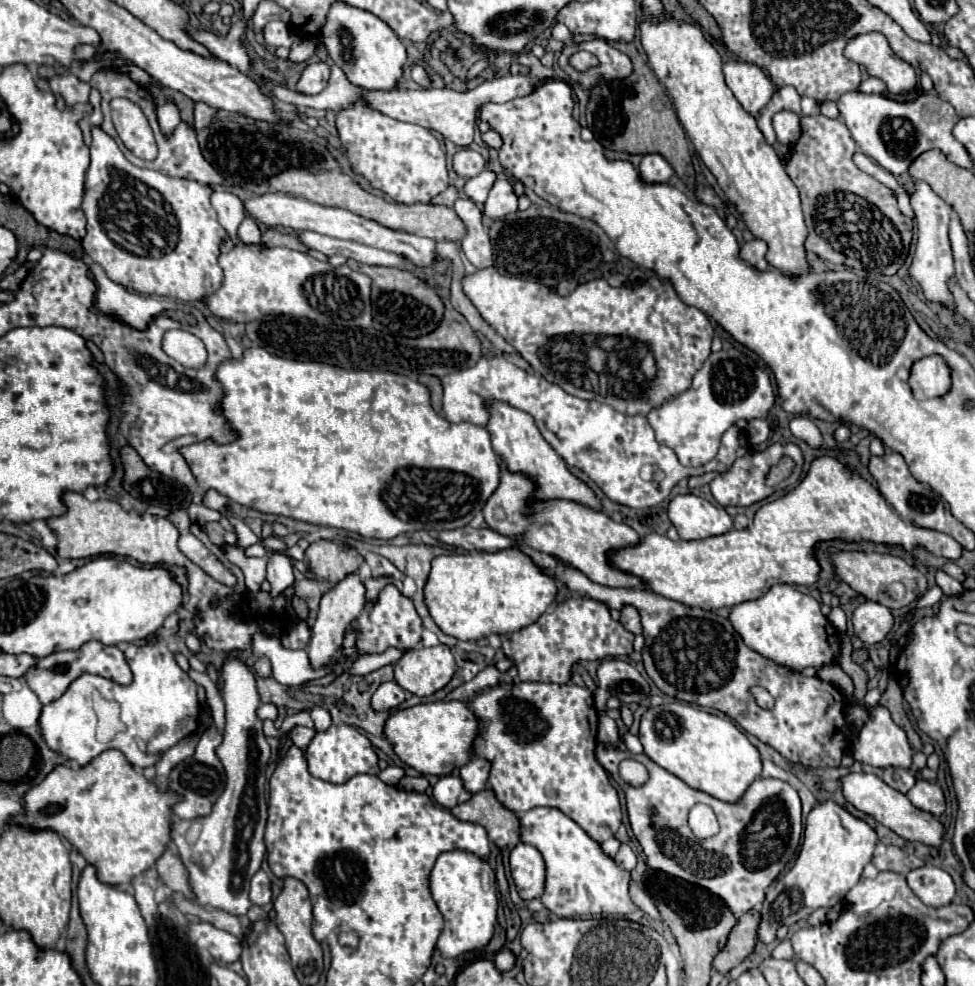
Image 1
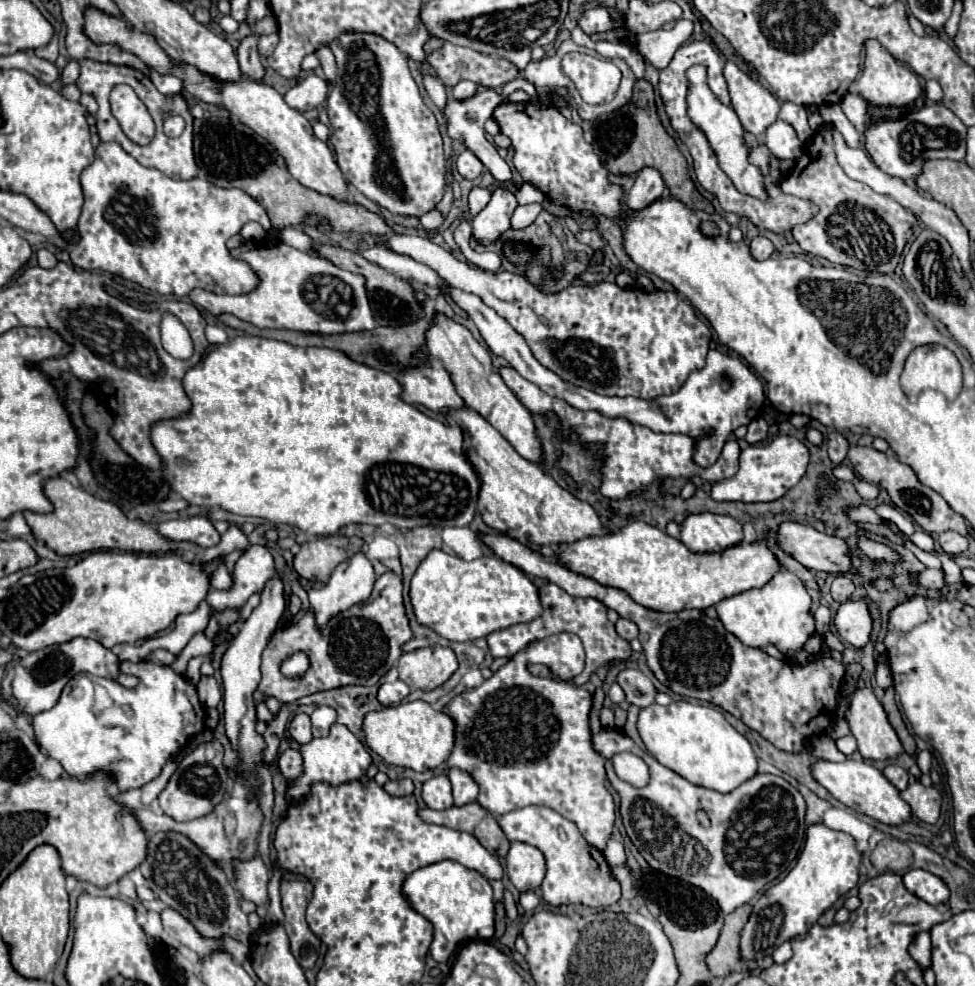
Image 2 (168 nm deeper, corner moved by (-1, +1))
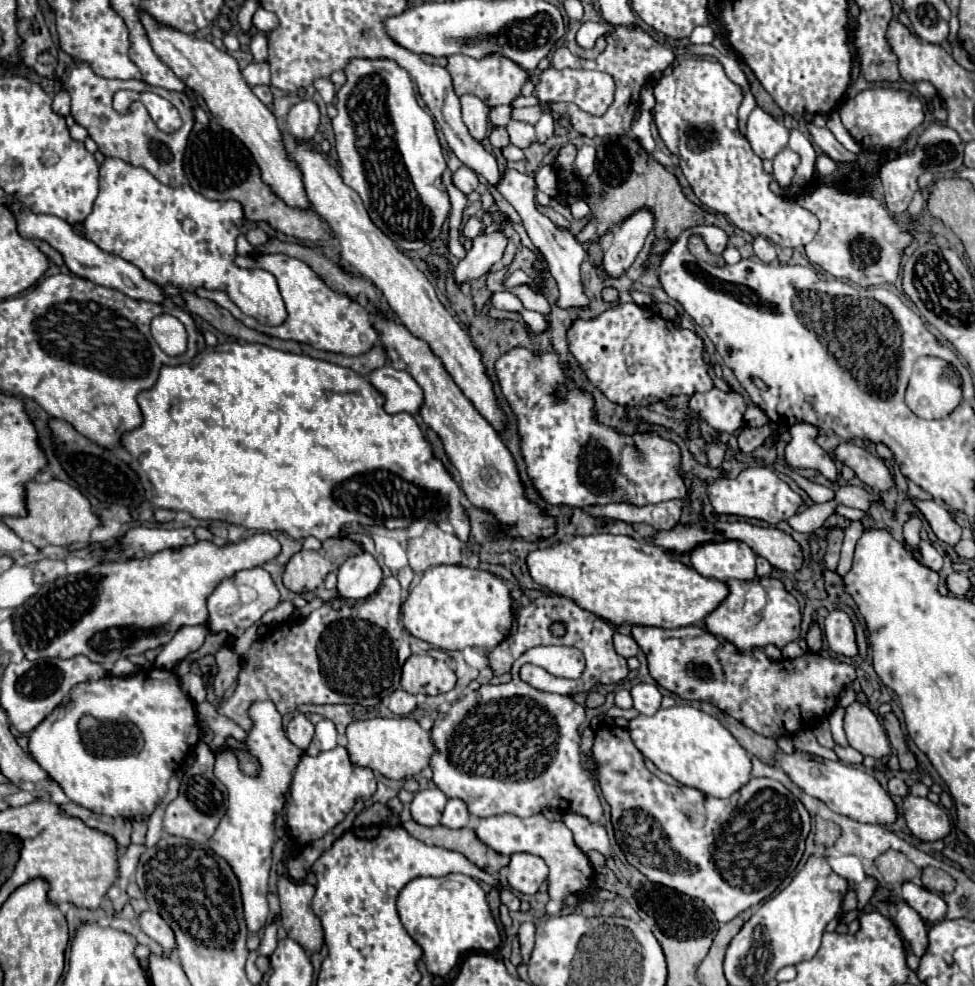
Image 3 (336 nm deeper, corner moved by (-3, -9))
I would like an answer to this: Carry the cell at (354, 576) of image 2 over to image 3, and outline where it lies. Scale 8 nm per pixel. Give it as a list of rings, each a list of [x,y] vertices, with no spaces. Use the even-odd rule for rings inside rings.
[[[363,552],[353,556],[337,572],[337,598],[369,598],[381,580],[381,568],[371,554]]]

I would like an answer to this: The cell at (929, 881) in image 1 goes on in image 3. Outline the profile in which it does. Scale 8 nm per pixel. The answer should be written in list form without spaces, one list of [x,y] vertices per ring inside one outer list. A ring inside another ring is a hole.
[[[913,882],[903,884],[901,898],[927,922],[935,924],[935,922],[943,920],[947,914],[947,904],[939,894],[927,890],[923,886],[917,886]]]

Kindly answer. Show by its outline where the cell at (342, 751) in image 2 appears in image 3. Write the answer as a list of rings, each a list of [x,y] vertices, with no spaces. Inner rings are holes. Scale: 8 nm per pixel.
[[[335,746],[333,750],[319,752],[317,756],[303,754],[291,782],[287,806],[287,826],[293,840],[309,844],[325,836],[335,824],[339,824],[345,818],[345,814],[353,808],[357,796],[369,800],[373,794],[375,794],[373,770],[355,766],[345,746]]]

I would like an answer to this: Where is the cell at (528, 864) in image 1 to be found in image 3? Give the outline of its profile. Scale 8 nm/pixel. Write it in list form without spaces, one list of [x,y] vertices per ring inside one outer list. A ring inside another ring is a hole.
[[[513,854],[509,862],[509,886],[521,894],[535,894],[547,880],[547,864],[533,854]]]

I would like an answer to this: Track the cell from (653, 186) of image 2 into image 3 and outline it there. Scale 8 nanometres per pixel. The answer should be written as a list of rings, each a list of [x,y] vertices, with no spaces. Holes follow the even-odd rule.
[[[641,208],[627,216],[615,230],[611,246],[605,250],[603,266],[609,276],[621,276],[625,270],[633,264],[639,250],[643,248],[643,242],[647,234],[651,232],[655,224],[655,216],[651,210]]]

